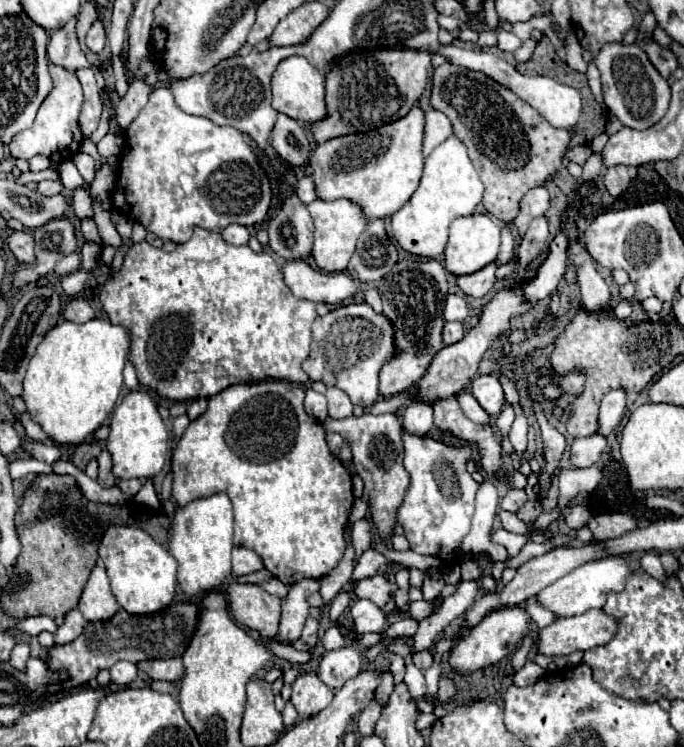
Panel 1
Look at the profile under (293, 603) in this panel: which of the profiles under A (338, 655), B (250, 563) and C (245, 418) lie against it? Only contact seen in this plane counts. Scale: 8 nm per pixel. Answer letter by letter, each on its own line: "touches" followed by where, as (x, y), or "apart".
A: apart
B: apart
C: touches (305, 578)

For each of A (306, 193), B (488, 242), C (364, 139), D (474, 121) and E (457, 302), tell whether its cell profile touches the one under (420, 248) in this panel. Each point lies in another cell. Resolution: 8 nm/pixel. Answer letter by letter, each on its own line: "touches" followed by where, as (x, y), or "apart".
A: apart
B: touches (449, 226)
C: touches (415, 190)
D: touches (473, 165)
E: apart

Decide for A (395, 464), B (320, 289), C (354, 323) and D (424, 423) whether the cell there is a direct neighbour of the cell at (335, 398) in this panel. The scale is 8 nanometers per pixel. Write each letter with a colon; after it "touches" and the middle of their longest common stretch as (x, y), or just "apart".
A: touches (339, 418)
B: apart
C: touches (344, 392)
D: apart

